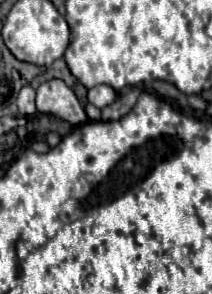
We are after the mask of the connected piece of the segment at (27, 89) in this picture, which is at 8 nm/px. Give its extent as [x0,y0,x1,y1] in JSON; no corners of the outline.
[18,85,36,117]

